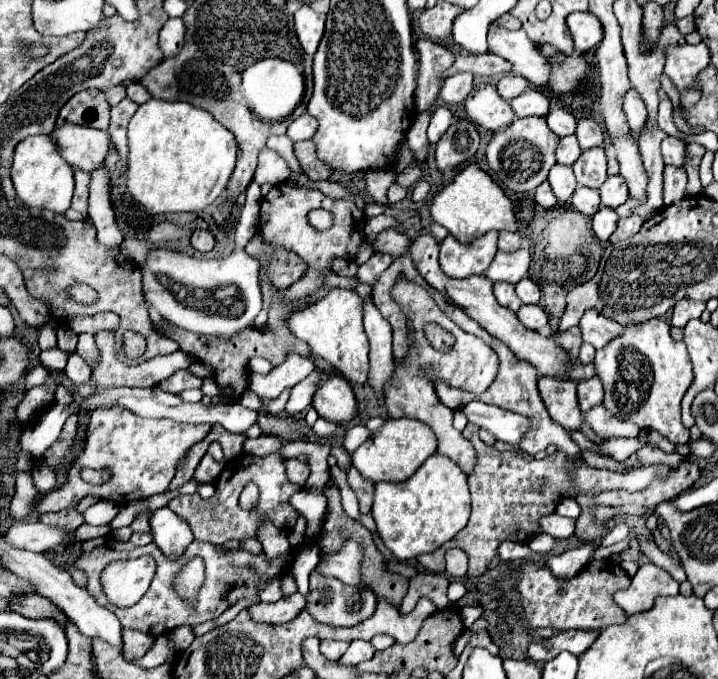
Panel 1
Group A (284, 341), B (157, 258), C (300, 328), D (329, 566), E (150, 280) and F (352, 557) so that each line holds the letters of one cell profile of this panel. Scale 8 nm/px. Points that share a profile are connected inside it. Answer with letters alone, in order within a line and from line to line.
A
B E
C
D F

